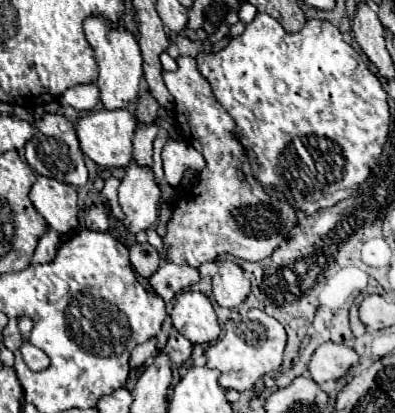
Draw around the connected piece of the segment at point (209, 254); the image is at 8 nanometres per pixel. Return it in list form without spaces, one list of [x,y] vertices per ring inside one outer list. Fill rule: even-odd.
[[[177,57],[177,65],[177,71],[163,73],[163,81],[175,99],[175,117],[181,125],[185,143],[197,149],[207,165],[199,173],[199,187],[193,187],[185,197],[187,207],[173,209],[165,235],[165,259],[193,267],[215,261],[219,255],[261,261],[287,241],[289,231],[297,225],[299,211],[287,201],[273,201],[267,189],[257,183],[253,175],[253,169],[257,169],[255,157],[235,137],[237,125],[213,95],[197,61],[193,57]]]

